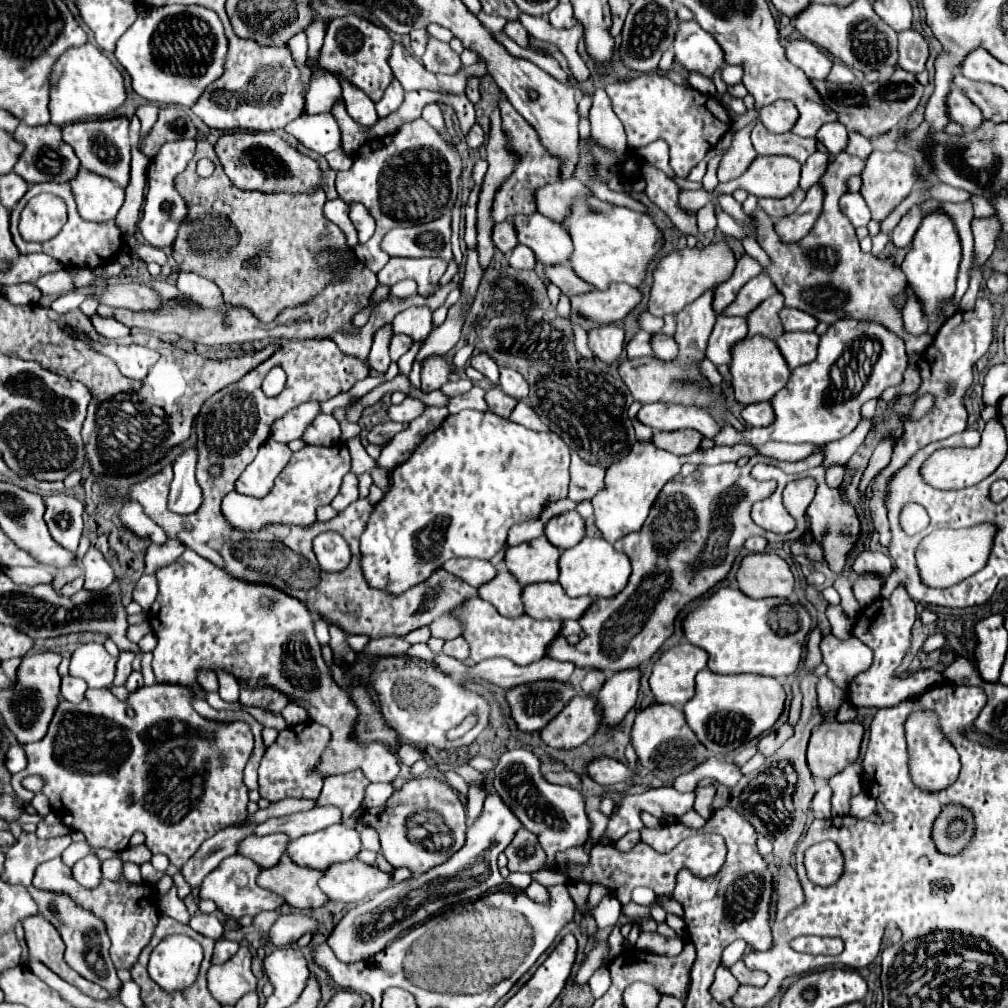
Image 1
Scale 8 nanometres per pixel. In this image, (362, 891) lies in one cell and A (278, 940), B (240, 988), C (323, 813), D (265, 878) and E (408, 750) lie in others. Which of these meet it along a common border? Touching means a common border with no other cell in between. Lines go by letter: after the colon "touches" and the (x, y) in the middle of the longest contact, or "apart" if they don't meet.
A: apart
B: apart
C: apart
D: touches (321, 888)
E: apart

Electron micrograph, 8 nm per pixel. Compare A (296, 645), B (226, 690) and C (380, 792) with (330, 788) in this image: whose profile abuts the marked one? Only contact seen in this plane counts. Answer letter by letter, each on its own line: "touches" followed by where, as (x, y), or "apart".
A: touches (350, 771)
B: apart
C: touches (364, 795)

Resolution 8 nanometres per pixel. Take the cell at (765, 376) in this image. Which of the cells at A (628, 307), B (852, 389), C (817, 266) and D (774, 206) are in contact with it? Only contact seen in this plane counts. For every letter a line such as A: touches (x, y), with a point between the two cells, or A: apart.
A: apart
B: touches (784, 387)
C: apart
D: apart

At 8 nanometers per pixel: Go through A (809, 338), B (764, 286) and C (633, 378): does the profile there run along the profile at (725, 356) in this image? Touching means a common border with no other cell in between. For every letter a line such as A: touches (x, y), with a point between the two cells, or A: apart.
A: apart
B: touches (734, 316)
C: touches (709, 337)

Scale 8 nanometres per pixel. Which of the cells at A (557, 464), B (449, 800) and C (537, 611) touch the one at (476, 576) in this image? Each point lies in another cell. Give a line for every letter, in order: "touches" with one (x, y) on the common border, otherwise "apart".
A: touches (465, 556)
B: apart
C: apart

